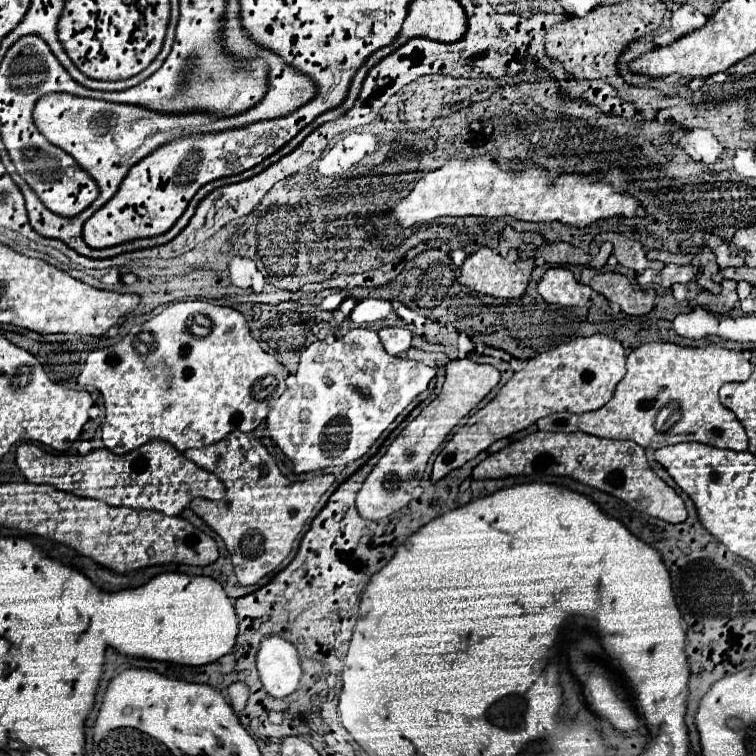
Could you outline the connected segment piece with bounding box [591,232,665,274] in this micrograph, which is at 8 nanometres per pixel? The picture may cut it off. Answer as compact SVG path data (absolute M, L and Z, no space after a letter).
M605 232L605 234L595 236L595 240L591 242L591 254L597 254L597 250L599 250L599 246L603 242L611 242L613 244L613 254L617 256L619 264L623 264L625 268L635 270L637 274L641 274L647 268L661 270L665 266L663 262L651 262L651 260L647 260L645 248L641 246L641 242L629 240L627 236L615 234L615 232Z

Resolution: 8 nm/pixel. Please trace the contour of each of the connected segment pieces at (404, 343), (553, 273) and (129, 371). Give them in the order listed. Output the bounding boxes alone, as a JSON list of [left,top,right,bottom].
[[379,326,411,356],[539,268,591,306],[79,300,285,454]]

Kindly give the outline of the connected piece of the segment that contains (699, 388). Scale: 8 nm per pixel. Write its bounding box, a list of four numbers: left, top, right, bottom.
[537,342,753,451]

